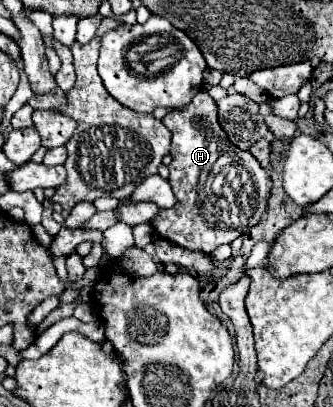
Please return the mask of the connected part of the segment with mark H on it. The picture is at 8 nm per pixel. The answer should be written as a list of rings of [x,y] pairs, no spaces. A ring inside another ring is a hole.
[[[201,90],[201,92],[193,98],[193,102],[185,106],[185,110],[173,110],[173,112],[169,112],[169,114],[163,118],[163,124],[165,124],[167,130],[171,132],[171,156],[173,156],[173,162],[169,164],[169,184],[171,184],[171,188],[173,188],[173,194],[175,194],[175,198],[177,198],[177,204],[171,206],[171,208],[161,208],[159,214],[151,220],[151,226],[153,226],[153,228],[157,230],[157,234],[159,234],[161,238],[165,238],[165,240],[171,240],[171,242],[175,242],[175,244],[179,244],[179,246],[183,246],[183,248],[189,248],[189,250],[199,250],[199,252],[211,254],[217,246],[233,242],[235,238],[239,238],[239,236],[243,234],[243,230],[253,228],[253,226],[261,220],[261,216],[263,216],[265,210],[267,210],[267,198],[271,196],[271,178],[269,178],[267,170],[263,170],[263,168],[259,166],[259,162],[257,162],[249,152],[235,148],[235,146],[227,140],[223,128],[221,128],[219,122],[217,122],[217,106],[215,106],[215,100],[211,100],[211,96],[209,96],[205,90]]]

